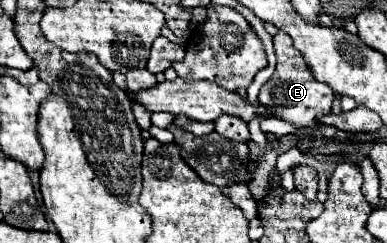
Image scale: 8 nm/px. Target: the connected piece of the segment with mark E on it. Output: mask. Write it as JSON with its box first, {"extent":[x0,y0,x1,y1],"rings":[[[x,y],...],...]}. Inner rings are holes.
{"extent":[259,32,335,132],"rings":[[[279,32],[277,36],[273,36],[273,44],[275,44],[275,54],[277,54],[277,68],[275,68],[273,76],[263,84],[263,88],[259,92],[259,102],[267,110],[271,110],[277,118],[293,124],[295,128],[303,128],[305,132],[319,130],[321,122],[317,120],[317,116],[329,114],[331,104],[335,100],[335,92],[325,82],[315,80],[303,54],[299,54],[299,50],[295,50],[289,34]]]}

